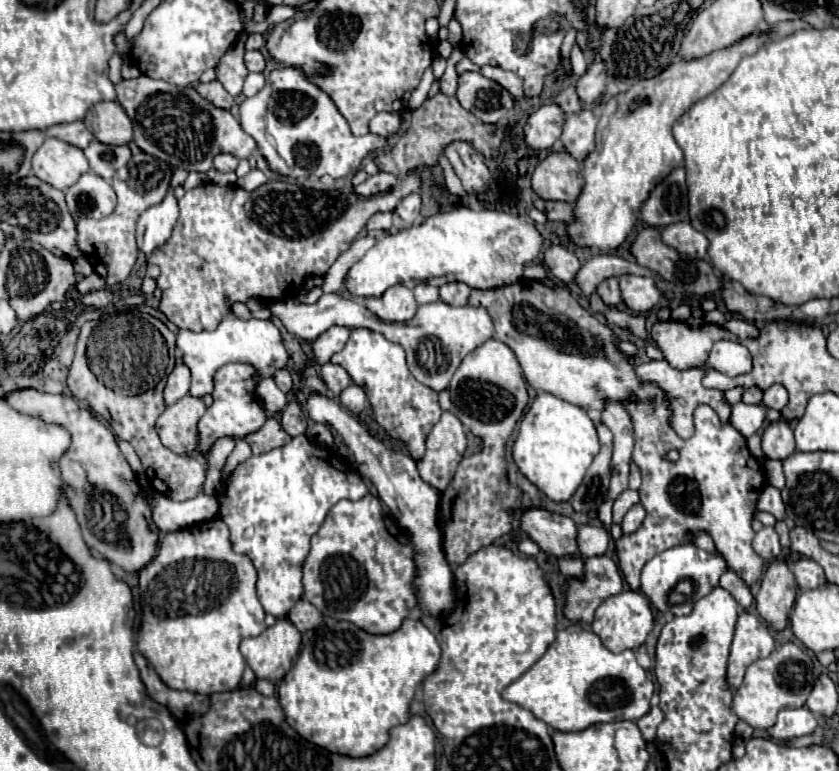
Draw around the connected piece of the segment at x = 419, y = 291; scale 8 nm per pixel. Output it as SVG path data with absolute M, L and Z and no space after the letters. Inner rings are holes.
M418 283L418 285L414 287L414 295L416 295L416 301L418 301L420 305L424 305L424 303L436 303L436 301L440 299L438 287L432 287L432 285L428 285L428 283Z

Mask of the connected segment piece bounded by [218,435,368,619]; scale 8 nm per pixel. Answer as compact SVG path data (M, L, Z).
M298 435L298 437L294 437L288 445L280 447L280 449L272 449L272 451L262 453L262 455L252 455L252 457L246 459L244 463L238 463L236 471L232 471L232 475L226 479L226 489L224 489L224 493L218 495L218 503L220 503L220 511L218 511L218 515L220 515L220 519L222 519L222 521L228 525L228 529L230 529L230 543L232 543L232 549L234 549L236 553L244 553L244 555L248 555L248 557L252 559L254 567L256 567L256 573L258 573L258 583L256 583L258 599L260 599L260 603L262 603L262 607L264 607L266 613L272 613L276 619L286 617L288 609L290 609L290 607L302 597L302 593L304 593L304 591L302 591L302 567L304 567L304 561L306 561L308 551L310 551L310 539L312 539L312 535L318 533L318 529L322 527L322 523L324 523L328 511L330 511L340 499L358 501L358 499L364 497L366 493L368 493L368 489L366 489L364 479L360 477L360 473L356 473L356 471L350 469L340 457L336 457L336 453L334 453L332 449L310 443L306 435Z

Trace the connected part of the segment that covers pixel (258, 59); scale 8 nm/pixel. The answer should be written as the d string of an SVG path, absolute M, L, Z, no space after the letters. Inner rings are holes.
M246 51L244 63L246 63L248 71L256 71L256 73L262 73L264 67L266 67L266 59L260 51Z

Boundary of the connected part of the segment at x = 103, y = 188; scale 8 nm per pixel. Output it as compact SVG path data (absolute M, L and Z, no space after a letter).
M88 171L78 179L76 185L66 189L66 203L74 219L80 217L102 219L114 211L116 193L108 181Z

